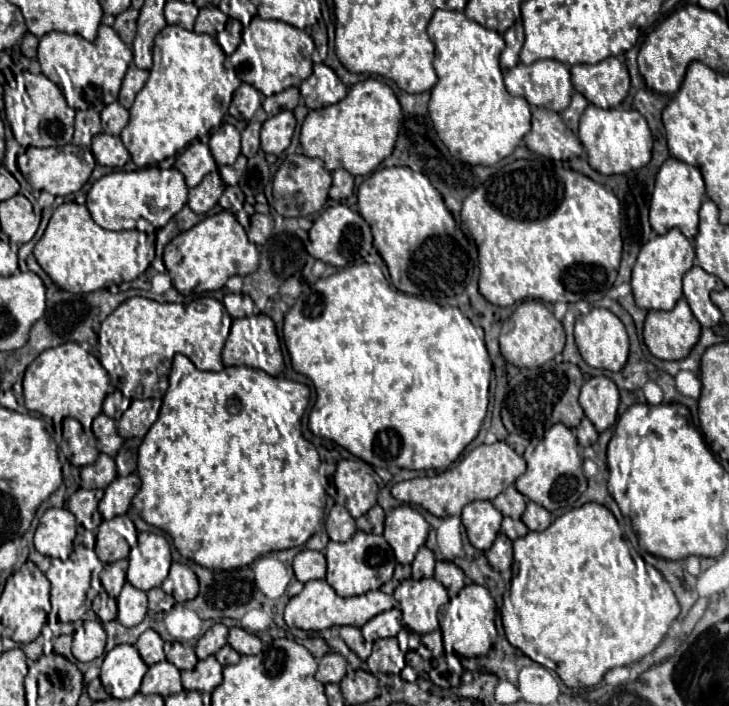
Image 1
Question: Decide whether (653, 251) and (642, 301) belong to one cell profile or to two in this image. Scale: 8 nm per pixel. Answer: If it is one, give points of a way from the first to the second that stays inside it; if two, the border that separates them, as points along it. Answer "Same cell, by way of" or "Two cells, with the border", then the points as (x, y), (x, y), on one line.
Same cell, by way of (643, 300)

